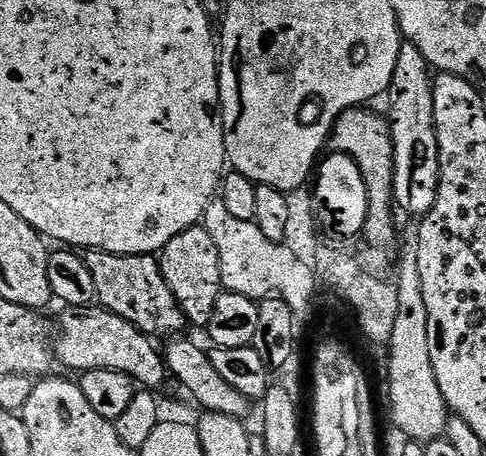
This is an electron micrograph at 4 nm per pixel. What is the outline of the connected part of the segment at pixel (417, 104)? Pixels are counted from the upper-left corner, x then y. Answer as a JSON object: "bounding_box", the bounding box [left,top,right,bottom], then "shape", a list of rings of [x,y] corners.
{"bounding_box":[386,43,440,219],"shape":[[[404,43],[398,51],[398,64],[394,66],[394,79],[390,79],[390,87],[386,94],[388,110],[386,116],[392,126],[392,146],[394,147],[394,179],[392,180],[392,200],[404,213],[415,219],[423,219],[434,207],[434,199],[438,199],[438,183],[440,182],[440,156],[438,155],[438,135],[434,127],[434,95],[432,79],[434,73],[422,51],[418,47]]]}

